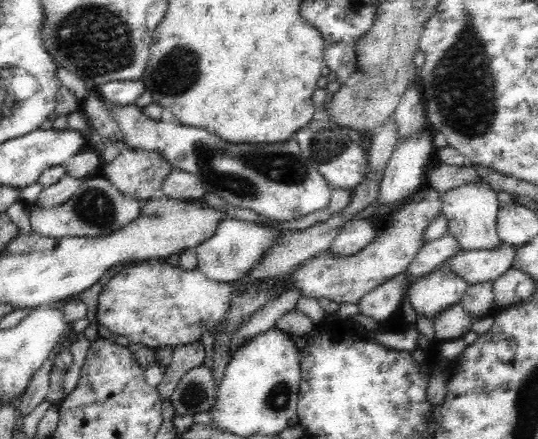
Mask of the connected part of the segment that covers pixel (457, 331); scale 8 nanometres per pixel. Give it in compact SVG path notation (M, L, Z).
M456 302L444 309L432 321L435 329L435 344L463 338L472 330L474 317Z

